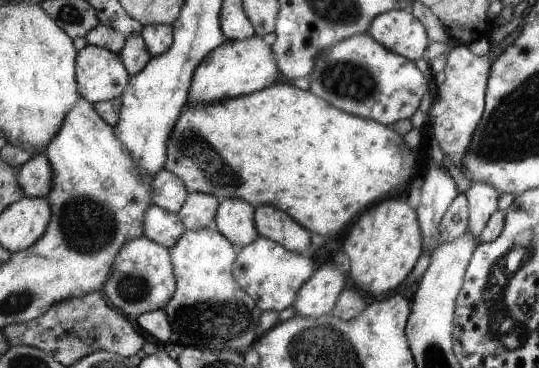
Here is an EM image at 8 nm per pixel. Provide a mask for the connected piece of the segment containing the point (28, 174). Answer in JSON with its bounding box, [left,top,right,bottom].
[19,154,55,197]

